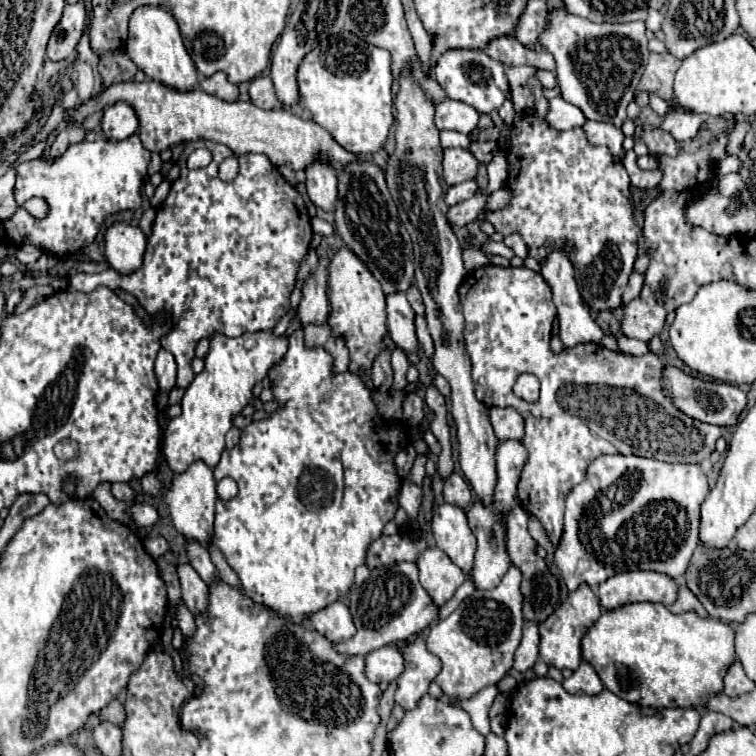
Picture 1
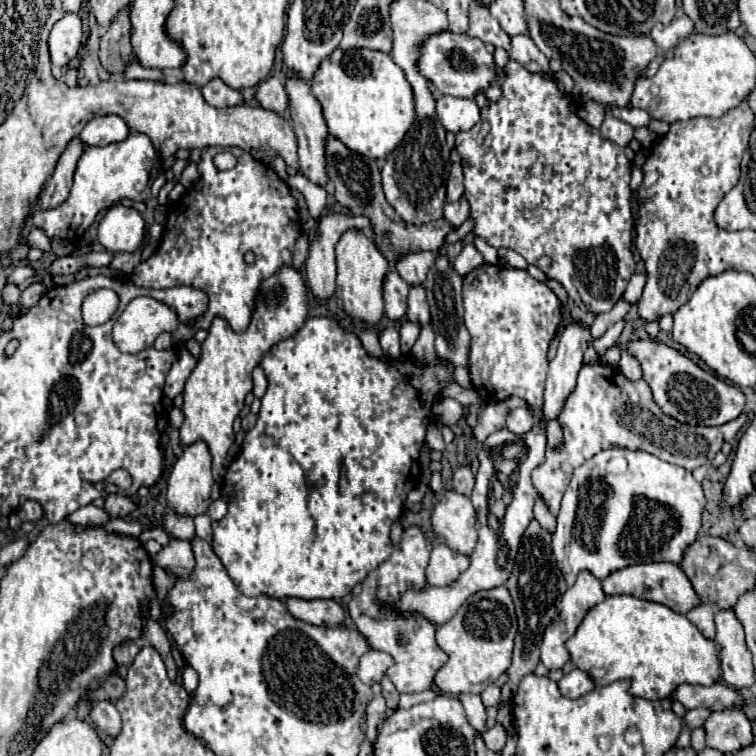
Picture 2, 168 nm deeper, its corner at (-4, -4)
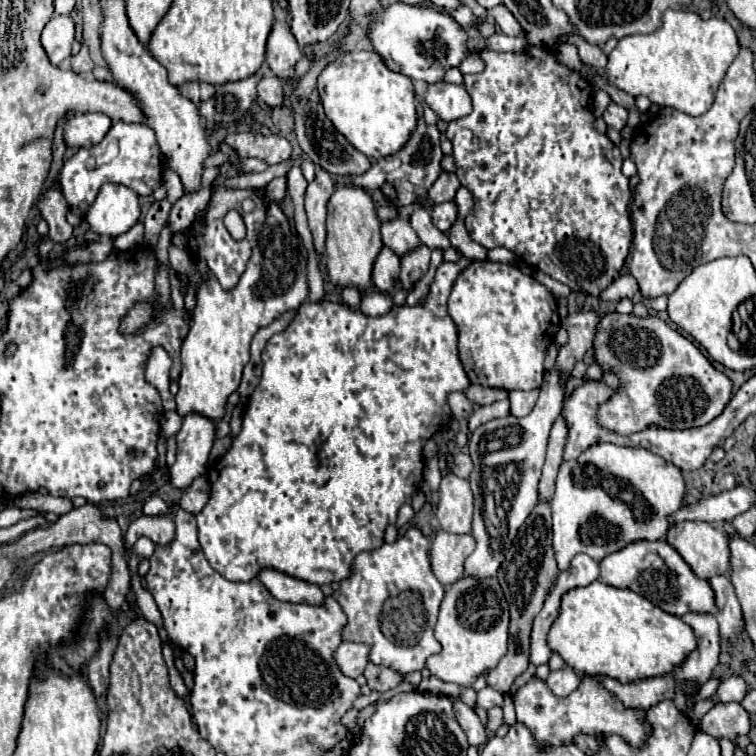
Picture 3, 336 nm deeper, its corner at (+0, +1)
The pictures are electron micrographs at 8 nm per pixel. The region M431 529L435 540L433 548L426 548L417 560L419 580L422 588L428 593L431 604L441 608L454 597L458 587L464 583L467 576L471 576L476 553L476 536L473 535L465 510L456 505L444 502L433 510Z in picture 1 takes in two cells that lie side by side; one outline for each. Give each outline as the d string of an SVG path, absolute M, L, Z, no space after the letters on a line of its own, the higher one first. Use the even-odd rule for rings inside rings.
M444 502L433 510L431 529L435 546L446 553L462 573L471 576L477 541L468 525L465 510Z
M436 546L426 548L417 560L419 580L428 593L431 604L441 608L454 597L458 587L467 579L467 575L456 567L446 553Z

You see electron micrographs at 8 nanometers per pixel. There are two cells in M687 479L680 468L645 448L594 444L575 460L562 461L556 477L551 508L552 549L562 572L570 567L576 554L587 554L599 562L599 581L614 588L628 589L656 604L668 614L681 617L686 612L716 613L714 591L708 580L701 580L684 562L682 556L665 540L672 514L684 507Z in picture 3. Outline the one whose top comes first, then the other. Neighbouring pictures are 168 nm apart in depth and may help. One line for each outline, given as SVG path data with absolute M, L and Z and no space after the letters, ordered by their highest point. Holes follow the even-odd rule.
M612 443L594 444L575 460L562 461L556 477L551 508L552 549L557 566L562 572L570 567L576 554L587 554L600 562L639 540L664 540L670 529L672 514L684 507L687 479L680 468L645 448L618 446Z
M639 540L605 556L599 562L599 581L614 588L628 589L656 604L668 614L681 617L686 612L716 613L714 591L708 580L701 580L666 540Z

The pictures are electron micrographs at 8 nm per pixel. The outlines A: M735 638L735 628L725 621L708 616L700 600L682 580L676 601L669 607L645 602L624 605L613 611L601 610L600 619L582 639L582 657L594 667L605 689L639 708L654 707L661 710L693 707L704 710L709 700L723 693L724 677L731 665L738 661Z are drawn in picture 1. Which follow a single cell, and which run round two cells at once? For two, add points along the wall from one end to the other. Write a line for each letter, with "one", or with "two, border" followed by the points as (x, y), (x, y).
A: two, border (666, 608), (674, 613), (692, 610), (702, 616), (707, 616)

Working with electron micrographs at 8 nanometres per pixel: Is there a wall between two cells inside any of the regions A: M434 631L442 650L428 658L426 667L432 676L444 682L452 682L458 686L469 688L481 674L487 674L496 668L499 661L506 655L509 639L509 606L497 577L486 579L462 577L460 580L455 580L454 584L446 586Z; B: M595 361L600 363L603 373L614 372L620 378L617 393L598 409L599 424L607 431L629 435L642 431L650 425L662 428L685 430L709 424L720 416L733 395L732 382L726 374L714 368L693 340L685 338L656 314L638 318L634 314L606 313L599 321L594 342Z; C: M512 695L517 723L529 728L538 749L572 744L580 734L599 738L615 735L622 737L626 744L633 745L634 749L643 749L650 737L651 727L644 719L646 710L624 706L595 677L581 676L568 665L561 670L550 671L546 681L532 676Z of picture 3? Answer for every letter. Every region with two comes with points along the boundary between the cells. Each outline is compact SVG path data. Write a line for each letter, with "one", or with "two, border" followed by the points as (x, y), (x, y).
A: one
B: one
C: two, border (582, 676), (578, 685), (568, 695), (564, 696), (556, 695), (545, 684), (546, 681)

